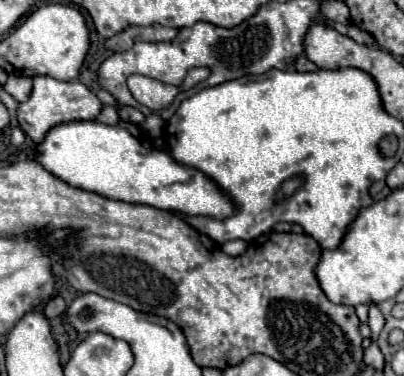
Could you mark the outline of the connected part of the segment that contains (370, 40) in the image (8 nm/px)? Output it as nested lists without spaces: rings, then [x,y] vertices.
[[[350,25],[347,36],[351,37],[359,44],[365,44],[368,46],[375,44],[374,38],[369,33],[359,29],[358,27],[355,27],[355,25]]]

